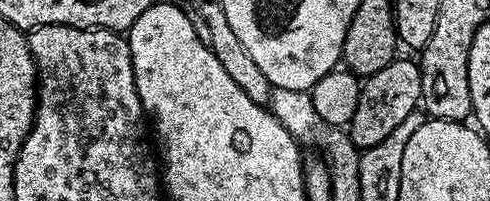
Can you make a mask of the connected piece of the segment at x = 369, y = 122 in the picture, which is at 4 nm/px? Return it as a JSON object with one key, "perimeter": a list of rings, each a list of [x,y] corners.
{"perimeter":[[[400,57],[381,68],[376,74],[371,74],[359,88],[357,110],[353,112],[349,123],[349,133],[360,151],[367,150],[373,144],[381,144],[405,116],[416,113],[420,105],[423,93],[421,92],[421,72],[418,61]]]}

